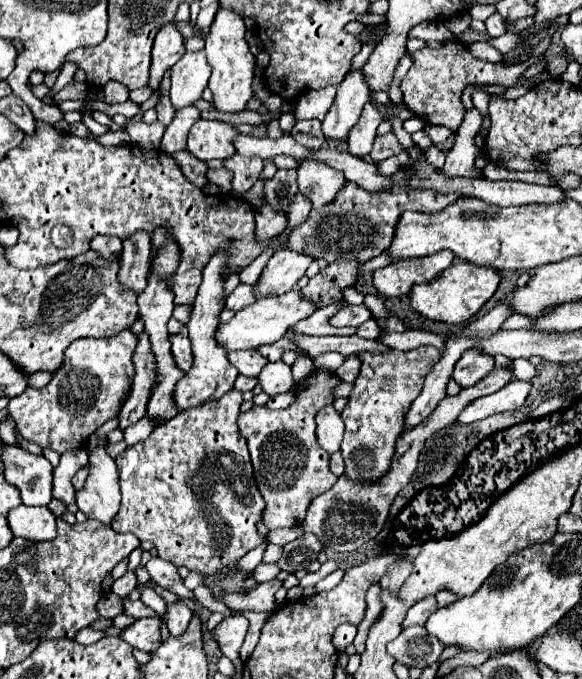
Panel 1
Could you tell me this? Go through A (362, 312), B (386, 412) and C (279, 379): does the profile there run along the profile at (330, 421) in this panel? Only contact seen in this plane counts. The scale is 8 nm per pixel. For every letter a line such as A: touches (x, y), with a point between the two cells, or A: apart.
A: apart
B: touches (343, 432)
C: apart

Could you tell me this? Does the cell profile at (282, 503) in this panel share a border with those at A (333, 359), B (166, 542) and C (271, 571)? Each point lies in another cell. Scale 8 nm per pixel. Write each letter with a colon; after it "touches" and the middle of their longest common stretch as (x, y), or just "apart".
A: touches (324, 371)
B: touches (251, 465)
C: apart

